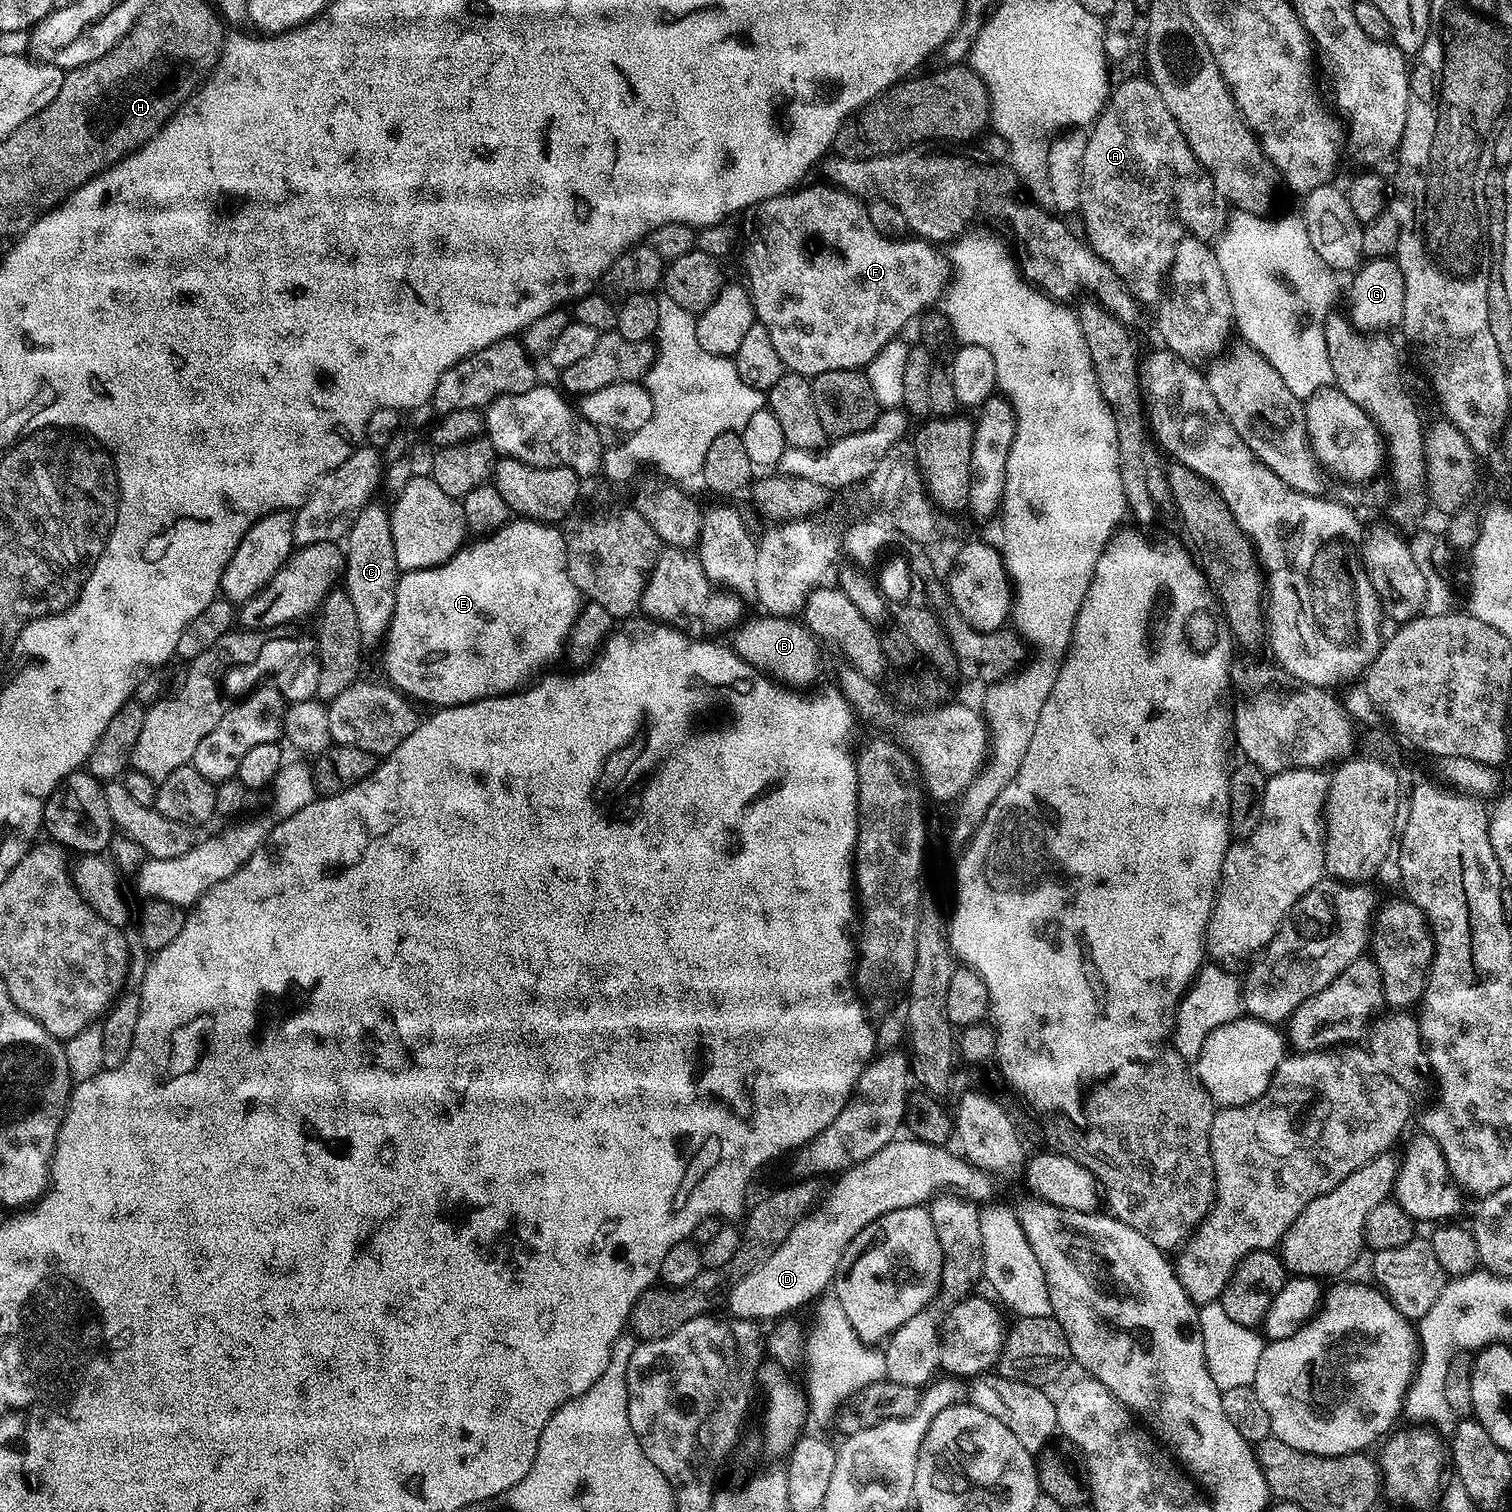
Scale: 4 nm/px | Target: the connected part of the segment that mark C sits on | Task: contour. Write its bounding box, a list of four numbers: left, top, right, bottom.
[342,502,398,645]

